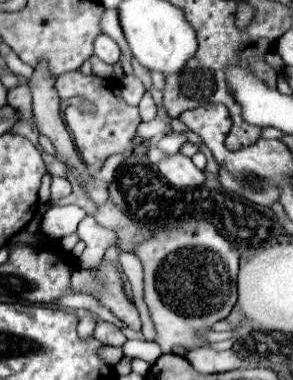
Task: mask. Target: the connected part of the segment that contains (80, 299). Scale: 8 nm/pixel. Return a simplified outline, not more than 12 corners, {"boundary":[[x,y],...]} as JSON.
{"boundary":[[66,295],[61,308],[85,309],[122,329],[125,325],[92,295]]}

